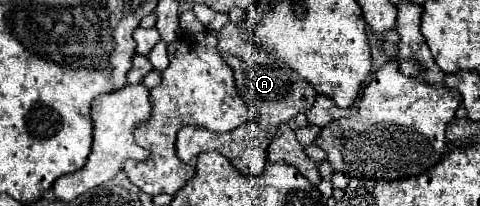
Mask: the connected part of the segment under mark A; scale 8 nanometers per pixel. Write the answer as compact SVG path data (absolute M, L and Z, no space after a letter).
M229 22L227 26L223 26L223 30L217 34L217 38L219 38L221 54L225 56L227 64L235 72L235 84L237 84L239 96L245 100L245 104L251 110L257 110L257 116L255 116L255 120L251 118L247 124L241 124L231 132L211 132L207 128L185 126L177 134L177 142L175 142L177 158L183 162L191 162L199 152L217 150L227 160L231 160L231 164L237 170L241 170L243 174L257 176L263 172L263 168L267 164L267 146L269 146L277 126L283 122L289 122L299 112L307 112L309 104L315 102L317 92L307 80L293 74L283 62L273 60L267 50L257 48L257 44L253 44L249 40L249 36L245 36L245 30L239 24Z

